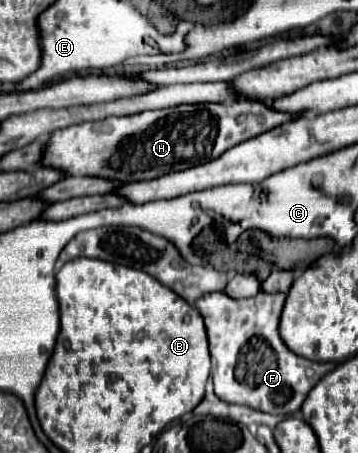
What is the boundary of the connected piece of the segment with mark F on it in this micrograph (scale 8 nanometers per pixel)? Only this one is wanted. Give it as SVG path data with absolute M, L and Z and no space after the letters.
M212 292L196 300L194 306L208 332L210 354L216 360L216 372L212 376L214 392L222 402L248 406L274 416L294 414L300 410L314 384L336 366L332 362L304 360L286 348L278 334L284 300L286 294L266 292L258 292L246 300L228 298L224 292Z

